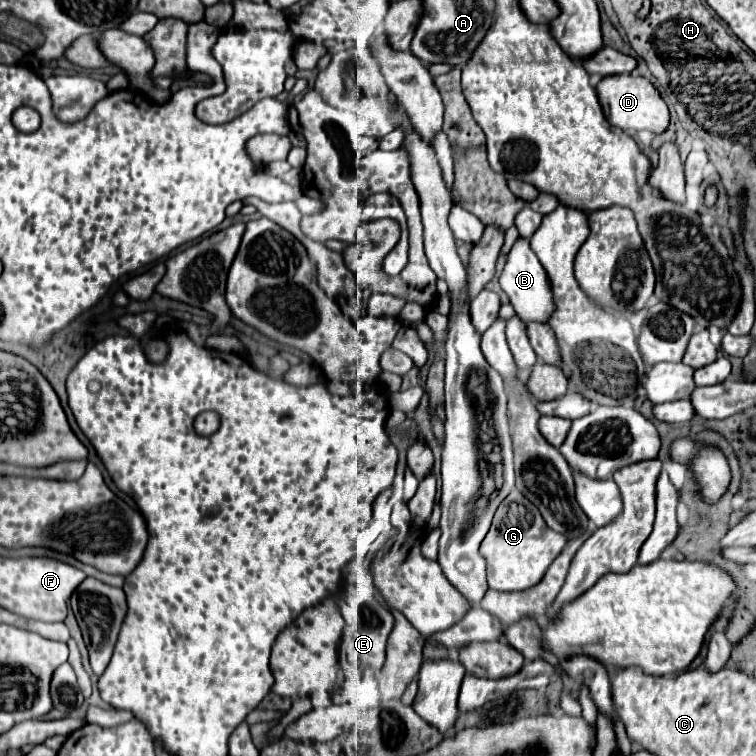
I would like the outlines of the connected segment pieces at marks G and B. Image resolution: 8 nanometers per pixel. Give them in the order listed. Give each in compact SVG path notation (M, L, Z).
M511 491L499 505L493 517L493 525L479 549L487 561L489 589L521 591L535 587L543 579L551 563L559 557L565 543L567 539L561 533L547 529L541 513L531 505L531 501L521 495L521 491Z
M517 239L515 245L509 251L505 269L501 273L501 289L509 295L511 305L515 307L515 313L523 319L523 321L537 321L537 323L547 323L551 319L551 315L555 313L555 301L553 301L553 289L551 289L551 281L543 269L543 265L539 263L537 255L531 251L529 241L527 239Z

